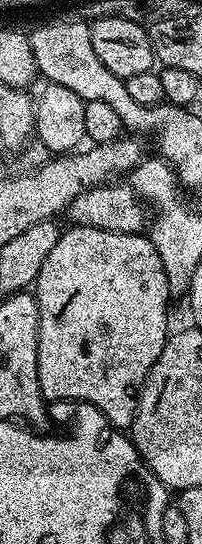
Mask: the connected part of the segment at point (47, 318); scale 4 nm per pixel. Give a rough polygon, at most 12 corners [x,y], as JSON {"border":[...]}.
{"border":[[70,226],[37,274],[46,401],[132,428],[169,339],[144,234]]}

